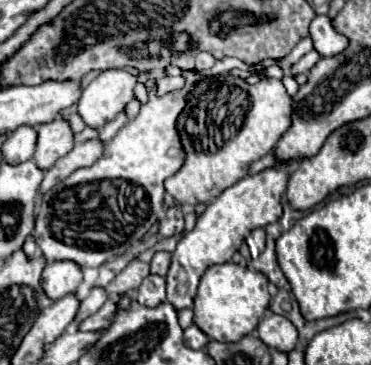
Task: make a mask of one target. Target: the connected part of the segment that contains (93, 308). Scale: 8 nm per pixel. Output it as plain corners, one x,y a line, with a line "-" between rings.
94,288
94,290
90,292
90,296
88,296
86,300
82,300
80,310
78,310
78,314
76,314
76,322
82,322
82,320
86,320
88,316
92,316
94,312
98,312
100,306
106,302
106,298
108,298
108,294
106,294
104,288

